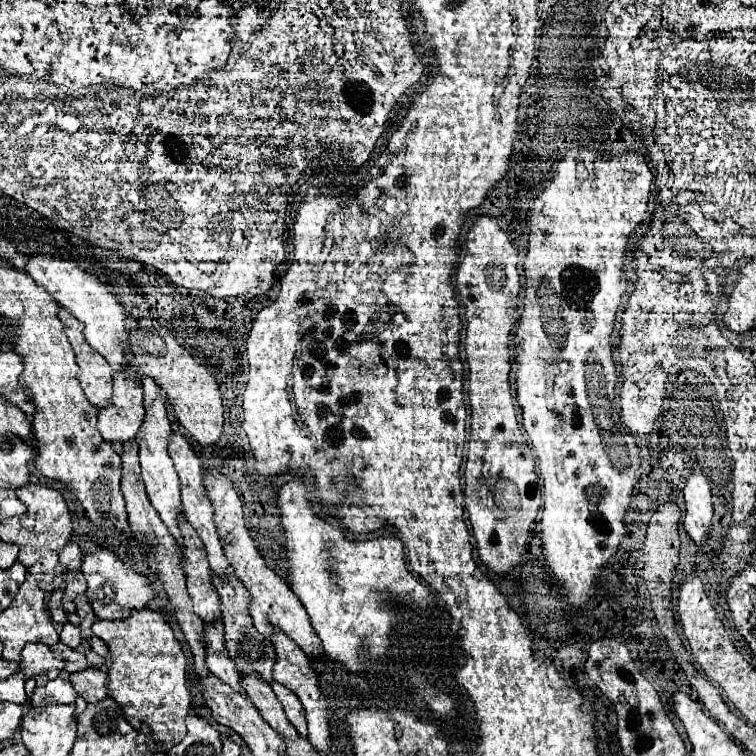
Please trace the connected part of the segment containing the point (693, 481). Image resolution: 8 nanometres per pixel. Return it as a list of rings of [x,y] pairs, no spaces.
[[[693,474],[689,476],[683,493],[687,504],[683,526],[693,542],[697,542],[697,546],[703,546],[713,526],[713,498],[709,490],[709,480],[703,474]]]

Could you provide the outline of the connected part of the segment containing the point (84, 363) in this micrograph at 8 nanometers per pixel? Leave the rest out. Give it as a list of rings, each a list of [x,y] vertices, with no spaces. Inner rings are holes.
[[[61,308],[59,310],[59,320],[65,326],[67,338],[75,350],[77,356],[77,378],[79,384],[85,392],[87,398],[99,398],[99,408],[105,406],[111,398],[113,392],[113,370],[109,366],[109,362],[105,362],[105,358],[101,354],[97,354],[83,336],[83,326],[81,322],[77,322],[77,318],[73,318],[73,314],[69,314],[69,310]]]

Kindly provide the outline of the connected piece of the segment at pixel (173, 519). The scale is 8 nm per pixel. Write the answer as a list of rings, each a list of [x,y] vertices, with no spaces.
[[[159,394],[151,402],[151,406],[145,410],[143,424],[141,424],[141,428],[137,430],[137,436],[135,436],[137,444],[139,444],[139,464],[141,464],[141,476],[143,476],[143,482],[145,482],[145,488],[147,488],[147,496],[149,496],[153,508],[159,512],[161,520],[167,524],[167,528],[171,530],[171,534],[175,536],[175,540],[179,544],[183,544],[183,538],[181,538],[179,526],[177,526],[177,516],[181,514],[181,508],[183,508],[181,506],[181,496],[179,496],[181,484],[179,484],[173,460],[167,454],[169,434],[171,434],[171,424],[169,424],[169,418],[165,414],[163,396]]]

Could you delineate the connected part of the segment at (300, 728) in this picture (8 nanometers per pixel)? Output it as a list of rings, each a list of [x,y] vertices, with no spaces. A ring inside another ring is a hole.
[[[271,682],[271,688],[273,688],[273,692],[275,692],[275,696],[279,698],[279,702],[283,704],[283,710],[285,710],[285,714],[287,714],[287,718],[289,718],[289,722],[295,726],[295,730],[299,732],[299,736],[303,736],[303,738],[307,738],[307,722],[305,722],[305,710],[303,710],[303,706],[301,706],[301,702],[299,702],[299,698],[289,690],[289,688],[285,688],[285,686],[281,686],[279,682]]]

